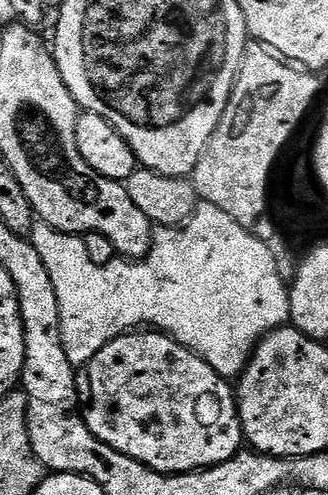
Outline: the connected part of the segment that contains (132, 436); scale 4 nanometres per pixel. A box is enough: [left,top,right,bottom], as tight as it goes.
[83,333,242,473]

